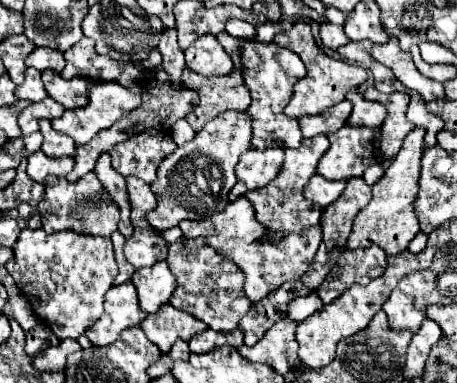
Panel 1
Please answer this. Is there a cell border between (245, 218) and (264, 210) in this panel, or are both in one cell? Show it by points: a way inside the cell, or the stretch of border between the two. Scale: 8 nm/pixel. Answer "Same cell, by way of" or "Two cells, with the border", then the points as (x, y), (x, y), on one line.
Two cells, with the border (245, 195), (245, 198), (249, 200), (249, 202), (252, 204), (252, 207), (254, 208), (255, 218), (265, 227), (265, 235), (262, 237), (261, 242)

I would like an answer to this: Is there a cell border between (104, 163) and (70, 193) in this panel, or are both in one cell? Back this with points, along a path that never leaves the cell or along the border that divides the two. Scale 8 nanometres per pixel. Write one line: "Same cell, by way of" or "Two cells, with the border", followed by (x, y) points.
Two cells, with the border (93, 172), (97, 175), (97, 178), (102, 182), (103, 188), (111, 197), (111, 200), (118, 206), (120, 212), (118, 231)

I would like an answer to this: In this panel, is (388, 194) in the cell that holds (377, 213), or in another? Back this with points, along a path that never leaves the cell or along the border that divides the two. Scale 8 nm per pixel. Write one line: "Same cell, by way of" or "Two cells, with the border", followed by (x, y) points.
Same cell, by way of (386, 205)

